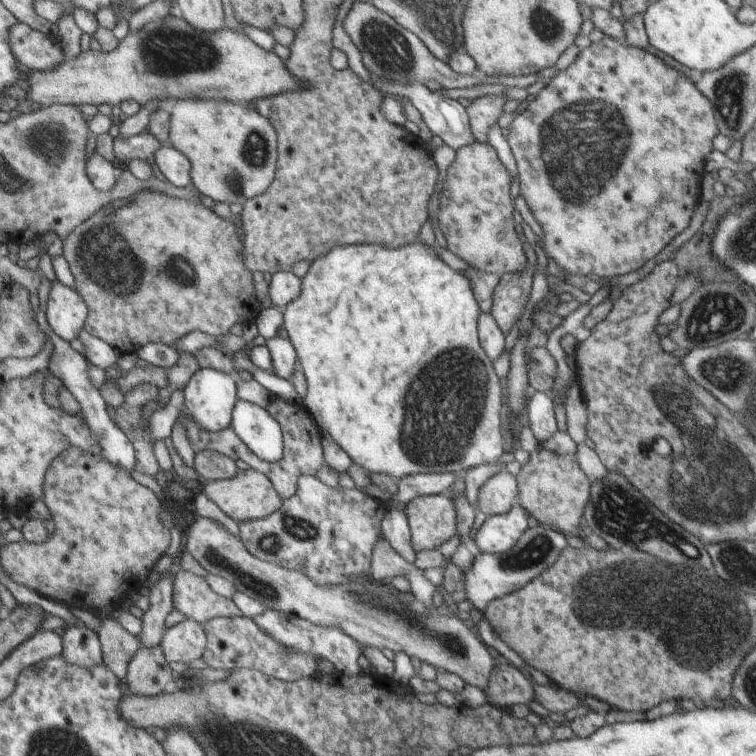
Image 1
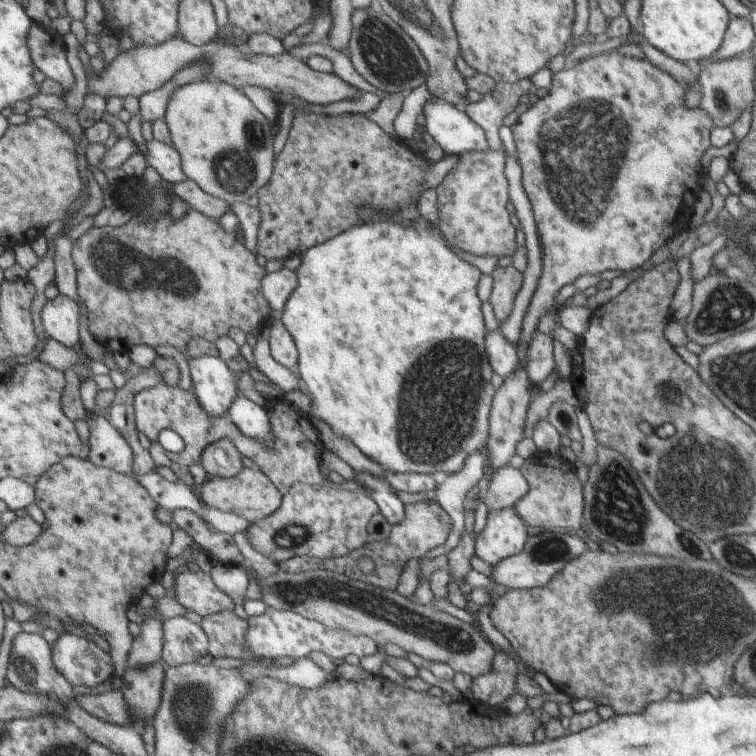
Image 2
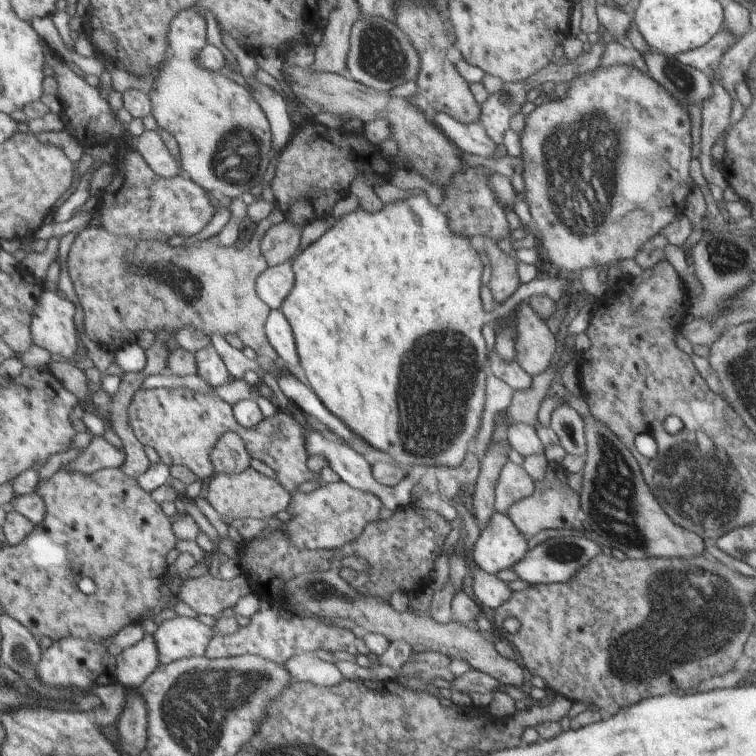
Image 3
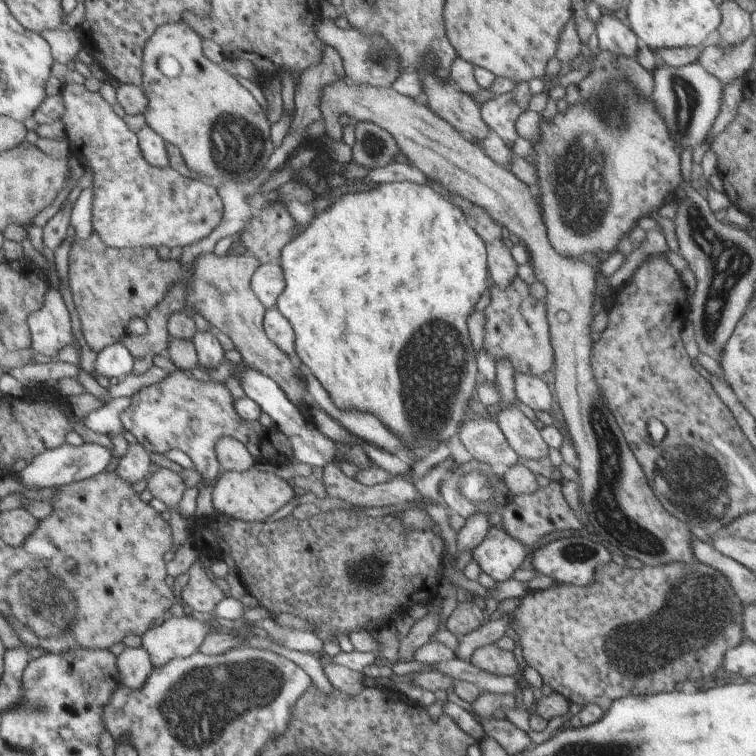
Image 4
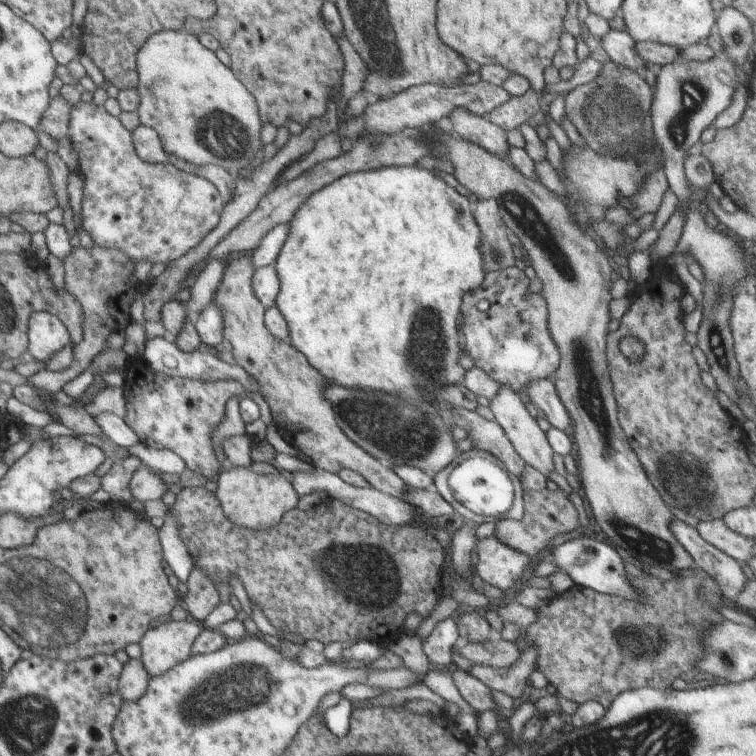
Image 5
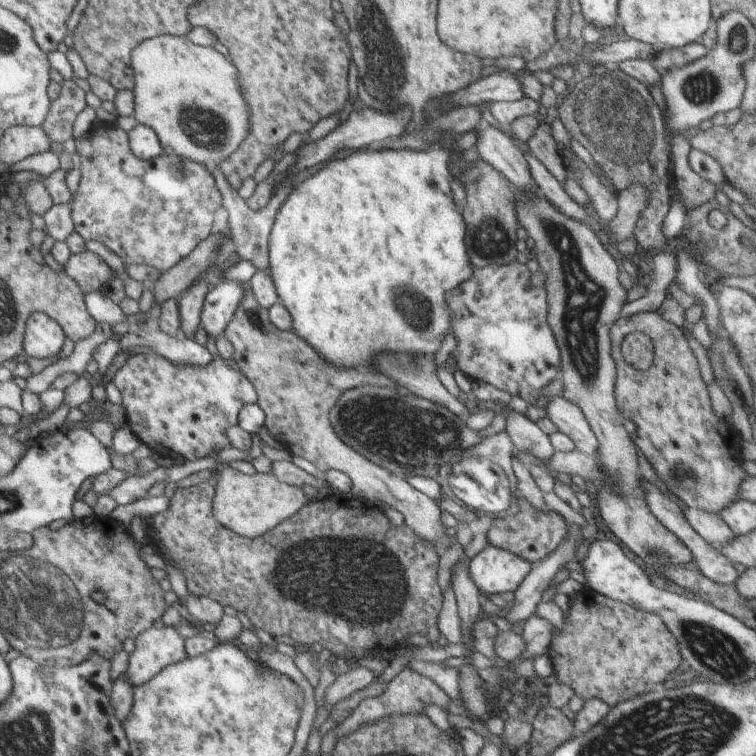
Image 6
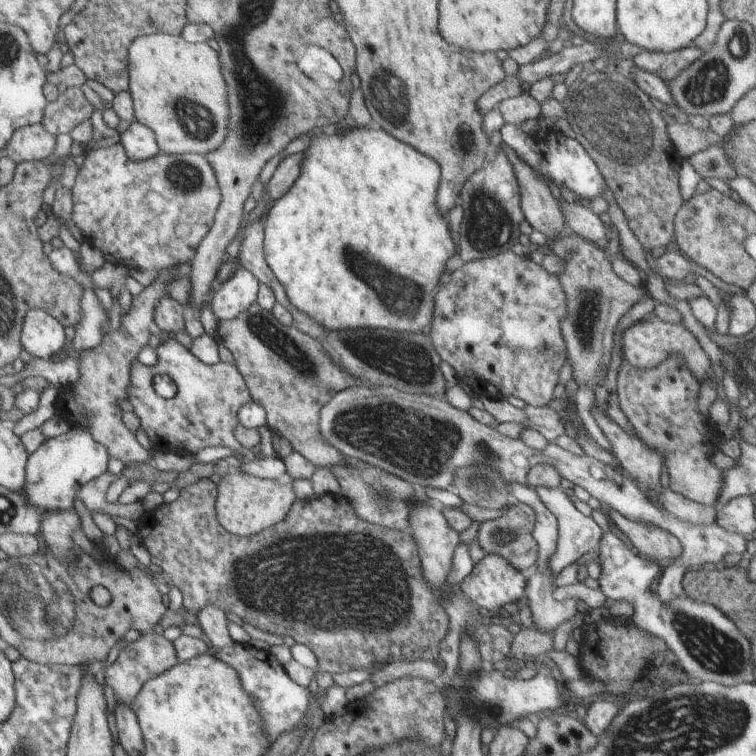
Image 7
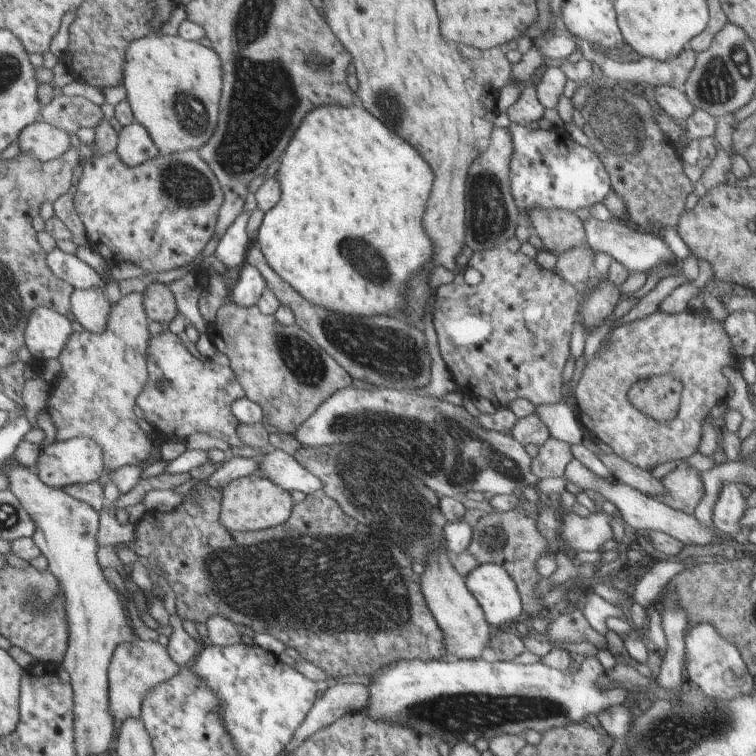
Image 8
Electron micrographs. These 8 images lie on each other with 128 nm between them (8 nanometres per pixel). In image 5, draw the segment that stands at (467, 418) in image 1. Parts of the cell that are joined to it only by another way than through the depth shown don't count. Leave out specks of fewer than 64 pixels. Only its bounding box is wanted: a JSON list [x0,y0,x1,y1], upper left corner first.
[274,165,486,412]

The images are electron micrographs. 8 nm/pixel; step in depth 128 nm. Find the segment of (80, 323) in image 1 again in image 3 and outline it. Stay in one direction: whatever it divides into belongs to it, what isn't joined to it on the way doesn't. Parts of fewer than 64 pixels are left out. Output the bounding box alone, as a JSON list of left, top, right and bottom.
[34,289,79,360]

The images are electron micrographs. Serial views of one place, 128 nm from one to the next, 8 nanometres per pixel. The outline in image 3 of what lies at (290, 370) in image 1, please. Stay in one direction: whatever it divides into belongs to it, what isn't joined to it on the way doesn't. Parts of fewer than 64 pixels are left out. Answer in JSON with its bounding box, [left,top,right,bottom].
[265,309,300,373]

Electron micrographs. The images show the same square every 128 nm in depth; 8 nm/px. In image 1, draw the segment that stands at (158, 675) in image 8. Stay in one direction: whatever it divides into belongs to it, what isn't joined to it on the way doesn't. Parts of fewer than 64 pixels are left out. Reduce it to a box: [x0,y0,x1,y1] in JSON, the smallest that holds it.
[160,619,206,664]

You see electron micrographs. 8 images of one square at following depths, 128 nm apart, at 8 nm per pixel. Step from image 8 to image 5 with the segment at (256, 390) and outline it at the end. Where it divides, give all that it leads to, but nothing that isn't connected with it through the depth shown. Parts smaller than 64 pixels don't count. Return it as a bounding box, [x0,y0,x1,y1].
[212,256,408,499]

